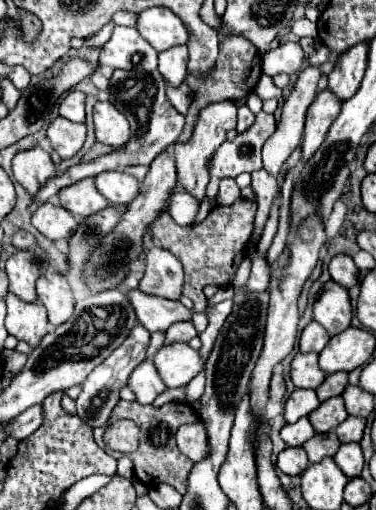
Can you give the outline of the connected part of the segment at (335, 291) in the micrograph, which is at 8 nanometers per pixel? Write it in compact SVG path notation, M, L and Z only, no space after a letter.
M329 280L313 304L313 318L331 334L339 334L351 326L351 302L343 286Z

